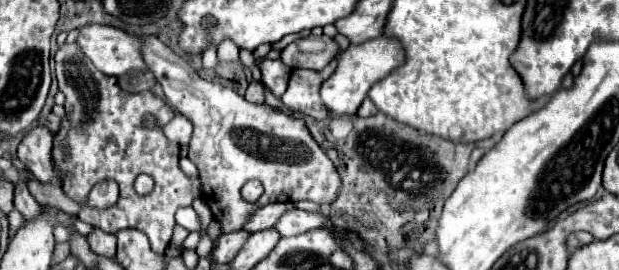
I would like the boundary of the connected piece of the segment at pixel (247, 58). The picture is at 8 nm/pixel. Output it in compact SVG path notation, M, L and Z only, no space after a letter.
M241 49L239 51L239 57L241 63L251 69L254 81L261 82L261 72L258 66L256 65L253 53L246 49Z

